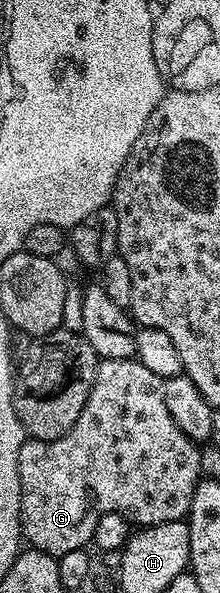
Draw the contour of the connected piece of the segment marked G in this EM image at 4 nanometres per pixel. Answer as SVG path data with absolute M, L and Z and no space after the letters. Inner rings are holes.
M104 358L97 368L97 376L93 380L89 400L85 400L85 408L81 408L81 416L77 416L77 424L73 424L73 428L69 428L69 432L65 432L65 436L57 440L52 442L27 440L19 450L19 483L21 484L19 528L22 541L32 550L40 550L60 559L63 554L73 552L74 549L84 549L94 539L97 520L101 520L101 516L109 512L117 512L125 516L128 522L139 528L184 520L187 513L191 511L191 501L202 474L200 447L192 438L185 436L185 432L181 432L177 424L173 424L173 416L169 416L169 408L165 408L163 379L149 372L149 368L145 368L145 364L141 364L135 358Z

